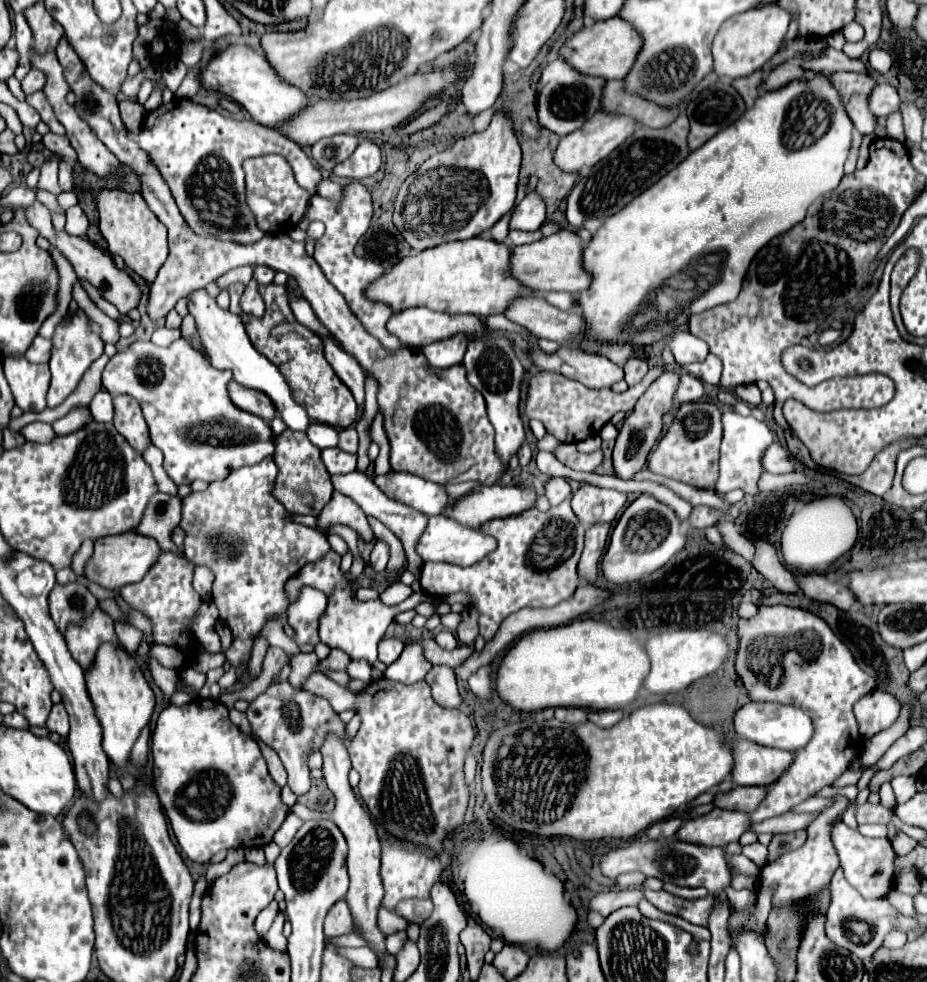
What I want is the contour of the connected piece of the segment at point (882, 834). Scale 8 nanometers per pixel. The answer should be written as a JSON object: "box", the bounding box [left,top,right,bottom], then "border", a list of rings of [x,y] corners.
{"box":[859,826,887,838],"border":[[[859,826],[859,832],[869,838],[887,838],[885,826]]]}

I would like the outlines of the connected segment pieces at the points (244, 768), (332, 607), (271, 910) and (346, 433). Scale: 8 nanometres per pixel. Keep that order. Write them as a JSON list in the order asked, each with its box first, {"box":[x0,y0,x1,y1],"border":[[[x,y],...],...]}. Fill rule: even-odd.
[{"box":[151,698,291,862],"border":[[[195,698],[187,706],[167,706],[157,718],[151,754],[155,778],[153,788],[171,822],[181,850],[193,862],[209,862],[219,850],[265,846],[273,838],[275,830],[283,824],[287,812],[291,812],[281,802],[281,788],[271,780],[259,744],[239,732],[239,728],[229,720],[227,708],[217,700]]]},{"box":[285,550,433,666],"border":[[[331,550],[325,556],[325,560],[319,560],[315,564],[307,564],[305,568],[301,568],[287,582],[285,588],[287,588],[289,596],[291,596],[291,602],[295,602],[295,596],[297,596],[297,592],[299,592],[301,586],[313,586],[313,588],[319,588],[319,590],[327,592],[327,596],[329,596],[329,608],[323,614],[323,620],[321,620],[321,626],[319,626],[321,642],[325,642],[329,648],[339,648],[339,650],[347,652],[353,660],[367,660],[373,666],[375,660],[377,660],[377,644],[383,638],[383,634],[387,632],[387,626],[393,622],[395,614],[405,612],[405,610],[413,610],[419,602],[423,602],[423,600],[431,602],[433,598],[427,592],[419,590],[413,596],[409,596],[405,602],[395,604],[395,606],[387,606],[387,604],[383,604],[379,600],[357,602],[351,596],[351,584],[347,582],[345,574],[341,574],[339,564],[341,564],[341,556]]]},{"box":[255,900,279,938],"border":[[[273,900],[273,902],[257,916],[255,920],[255,930],[257,930],[257,934],[259,934],[261,938],[267,934],[267,930],[271,928],[271,924],[273,924],[273,920],[275,920],[277,914],[279,914],[279,908],[277,908],[277,901]]]},{"box":[339,426,359,454],"border":[[[353,426],[343,430],[343,432],[339,432],[339,448],[343,452],[351,452],[351,454],[357,452],[357,448],[359,448],[359,434],[357,434],[357,430]]]}]

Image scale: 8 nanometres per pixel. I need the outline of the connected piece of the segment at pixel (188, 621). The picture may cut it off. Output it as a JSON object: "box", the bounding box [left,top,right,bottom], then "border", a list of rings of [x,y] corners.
{"box":[119,552,201,656],"border":[[[163,552],[159,564],[151,568],[151,572],[137,584],[127,584],[119,590],[123,600],[137,612],[145,614],[153,624],[153,642],[165,644],[169,648],[181,650],[185,656],[195,650],[195,632],[193,622],[201,608],[201,596],[191,586],[193,578],[193,564],[177,554]]]}

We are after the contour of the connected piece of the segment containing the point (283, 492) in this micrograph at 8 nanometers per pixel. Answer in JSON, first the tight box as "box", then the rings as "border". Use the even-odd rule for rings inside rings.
{"box":[273,430,333,516],"border":[[[285,430],[275,438],[275,464],[279,468],[273,496],[285,506],[291,514],[311,514],[319,516],[323,506],[331,500],[333,484],[329,472],[323,468],[321,462],[321,450],[303,434],[303,432],[291,432]]]}

